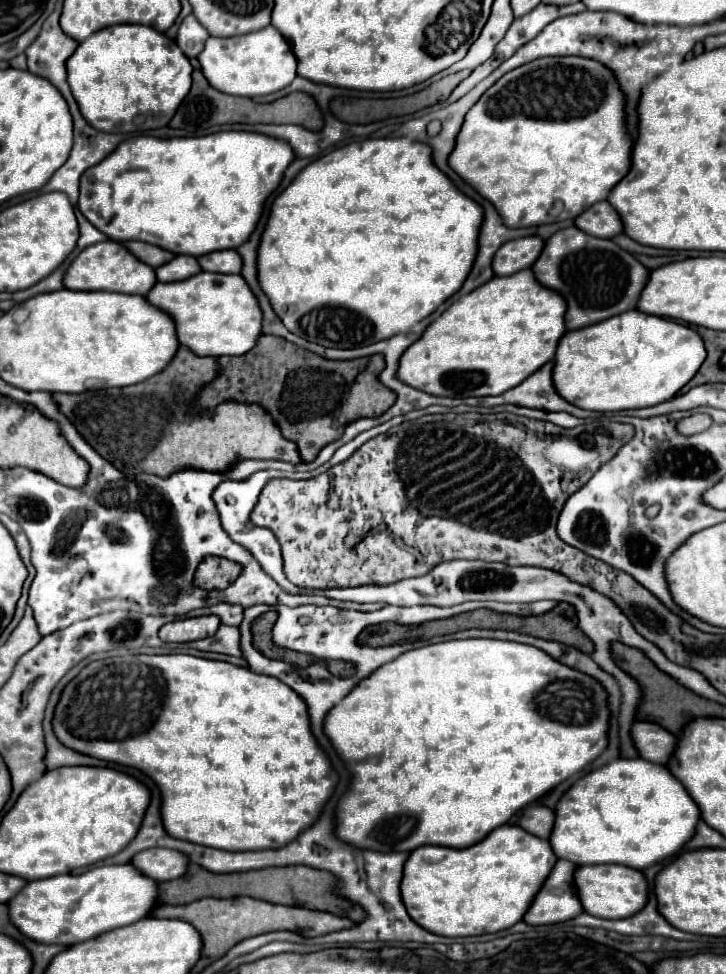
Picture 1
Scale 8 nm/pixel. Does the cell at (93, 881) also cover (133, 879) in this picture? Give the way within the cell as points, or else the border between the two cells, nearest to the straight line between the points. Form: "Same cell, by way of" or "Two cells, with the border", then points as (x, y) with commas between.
Same cell, by way of (112, 873), (133, 882)

